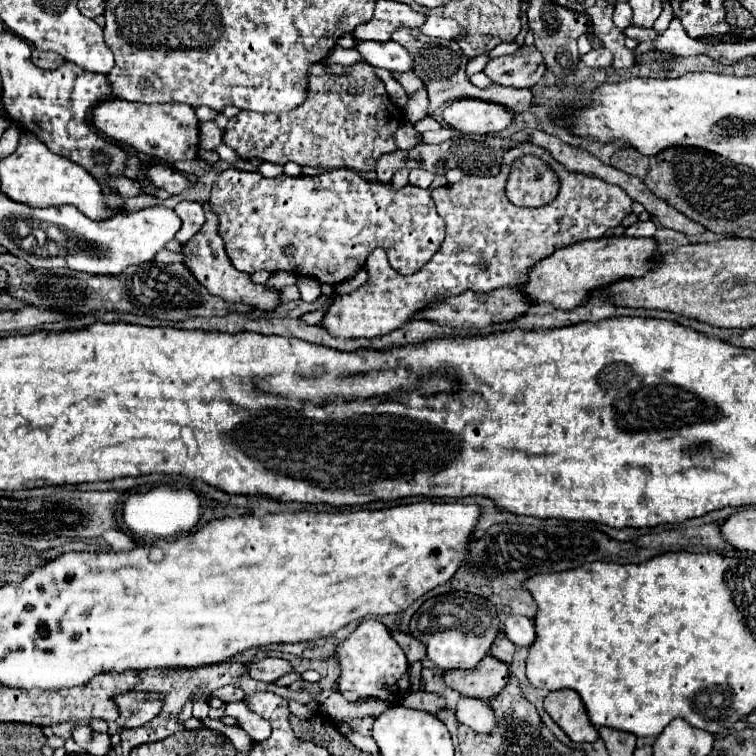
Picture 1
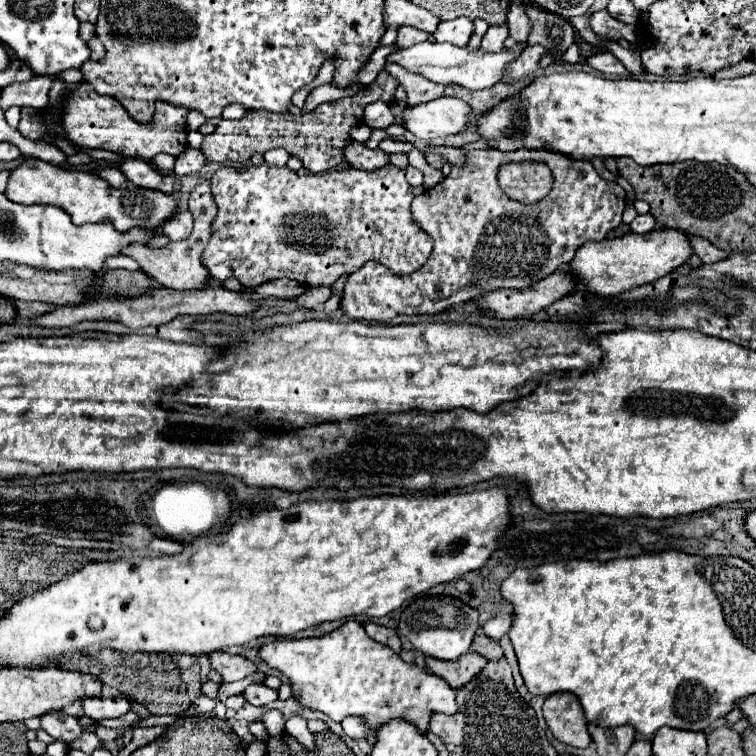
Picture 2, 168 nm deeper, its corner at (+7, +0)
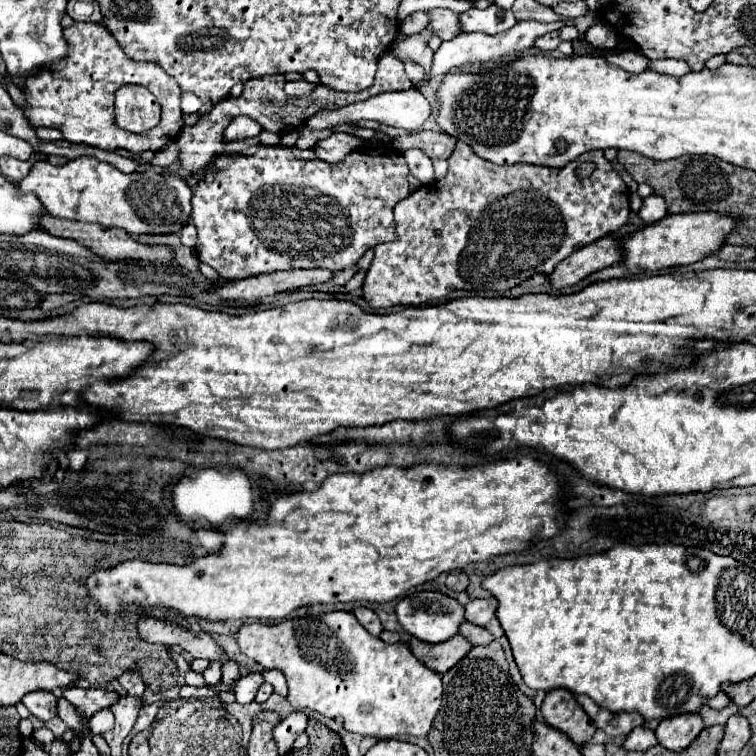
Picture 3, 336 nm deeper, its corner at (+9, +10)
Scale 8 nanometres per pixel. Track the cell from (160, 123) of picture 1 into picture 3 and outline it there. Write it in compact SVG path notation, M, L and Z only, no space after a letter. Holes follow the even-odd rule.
M74 22L64 30L64 38L68 38L72 54L60 62L52 62L52 66L42 66L24 82L22 92L28 106L22 108L22 112L32 128L56 128L62 132L62 140L70 144L88 144L108 152L116 152L118 148L132 154L140 154L144 150L156 152L176 140L184 120L180 110L182 90L172 76L152 62L136 62L128 58L116 38L94 22ZM124 84L148 88L162 106L160 124L146 134L132 134L114 124L114 94Z

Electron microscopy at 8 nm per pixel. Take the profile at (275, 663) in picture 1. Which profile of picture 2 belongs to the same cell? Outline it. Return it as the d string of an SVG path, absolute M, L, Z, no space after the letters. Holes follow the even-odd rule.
M214 652L210 654L210 660L212 660L212 668L224 678L224 682L236 682L236 680L242 680L258 672L256 664L244 656Z

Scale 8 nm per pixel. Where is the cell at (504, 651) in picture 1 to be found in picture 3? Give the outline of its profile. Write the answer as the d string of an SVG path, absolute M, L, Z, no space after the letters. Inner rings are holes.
M464 622L458 632L460 632L468 642L472 642L474 646L478 646L478 644L488 644L488 642L494 640L494 636L492 636L486 628L476 626L476 624L472 624L472 622Z

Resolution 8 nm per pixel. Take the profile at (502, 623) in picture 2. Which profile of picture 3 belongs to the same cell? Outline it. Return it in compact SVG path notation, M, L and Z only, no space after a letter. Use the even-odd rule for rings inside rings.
M494 598L470 600L464 608L464 618L478 626L486 626L494 616L496 616L496 600Z

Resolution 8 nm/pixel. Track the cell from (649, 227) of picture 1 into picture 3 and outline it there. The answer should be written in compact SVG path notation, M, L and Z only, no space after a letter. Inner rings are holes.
M652 194L652 196L644 198L644 204L642 204L642 208L640 208L638 214L640 214L640 218L642 218L644 222L648 222L648 224L662 220L662 218L668 214L668 212L666 212L666 202L664 202L664 198L662 198L660 194Z

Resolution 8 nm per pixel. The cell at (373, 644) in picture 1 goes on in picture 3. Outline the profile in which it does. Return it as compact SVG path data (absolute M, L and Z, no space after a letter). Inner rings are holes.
M330 612L320 616L304 616L286 620L280 624L242 624L236 638L240 650L256 660L264 670L280 670L288 680L288 702L296 708L314 710L326 718L342 718L342 726L348 732L396 738L396 736L426 736L436 712L442 704L442 680L440 674L426 668L414 658L404 642L386 644L380 638L368 634L352 612Z

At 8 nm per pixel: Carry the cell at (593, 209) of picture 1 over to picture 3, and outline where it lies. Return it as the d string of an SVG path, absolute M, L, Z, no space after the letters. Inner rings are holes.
M458 142L456 144L456 150L452 152L450 160L448 160L450 168L448 168L448 174L442 178L442 180L436 180L432 184L426 184L426 186L420 186L416 192L412 192L406 200L398 202L396 208L394 208L394 224L396 224L396 240L394 242L388 242L388 244L378 244L374 248L374 260L372 260L372 266L366 274L366 280L364 280L364 300L372 306L372 308L390 308L390 306L418 306L418 304L424 304L428 300L440 300L440 298L446 298L452 290L466 290L466 292L472 292L472 290L510 290L514 286L518 286L520 282L532 278L534 274L552 274L552 270L558 266L558 262L562 262L564 258L568 258L574 250L582 248L582 246L588 246L592 242L596 242L598 238L604 238L612 232L616 232L622 224L626 224L628 220L628 214L630 214L630 192L628 192L628 186L626 182L620 178L620 174L612 168L612 164L604 158L604 152L602 150L592 150L588 154L582 154L580 158L568 162L568 166L564 168L544 168L544 166L534 166L534 164L514 164L514 166L498 166L498 164L492 164L488 160L482 160L478 158L464 142ZM582 162L594 162L596 168L592 172L592 176L588 178L578 178L574 174L576 166L582 164Z

